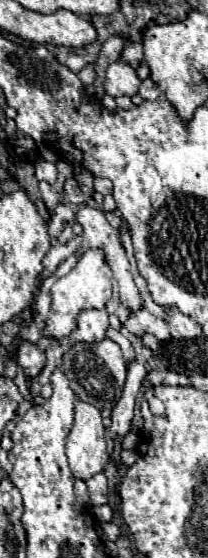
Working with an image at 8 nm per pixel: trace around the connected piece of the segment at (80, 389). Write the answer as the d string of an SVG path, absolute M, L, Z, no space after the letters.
M103 339L99 343L75 343L63 355L61 369L67 375L71 389L77 393L77 397L81 401L91 403L99 409L111 409L117 403L117 399L121 397L121 391L125 385L127 363L123 359L119 345L111 339Z

